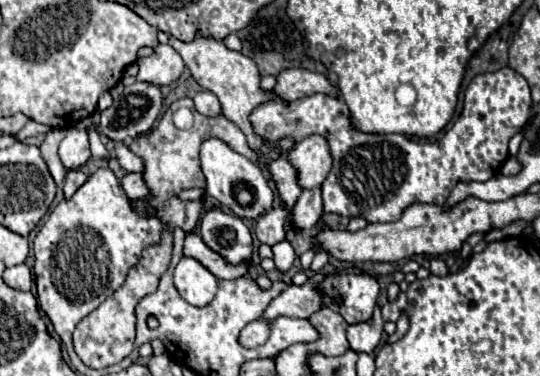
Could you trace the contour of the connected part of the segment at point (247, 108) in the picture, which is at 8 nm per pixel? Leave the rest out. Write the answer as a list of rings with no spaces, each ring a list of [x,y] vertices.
[[[196,34],[196,38],[192,42],[180,42],[178,38],[170,38],[170,46],[180,52],[184,64],[192,72],[192,78],[202,88],[206,88],[218,96],[222,116],[228,118],[230,122],[234,122],[236,126],[240,126],[240,130],[246,134],[248,146],[258,152],[258,148],[262,146],[262,138],[258,134],[254,134],[248,116],[258,104],[262,104],[266,100],[278,100],[278,96],[274,96],[272,92],[260,90],[260,74],[258,74],[256,62],[252,62],[252,58],[244,56],[242,52],[228,50],[222,42],[216,42],[216,38],[204,38],[202,34]]]

